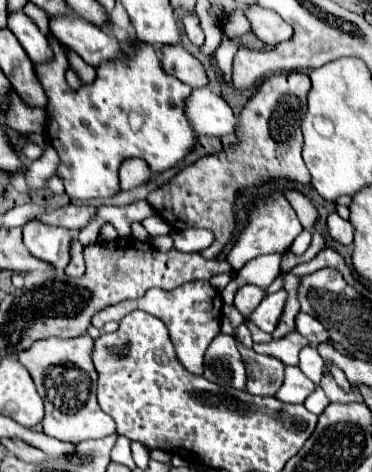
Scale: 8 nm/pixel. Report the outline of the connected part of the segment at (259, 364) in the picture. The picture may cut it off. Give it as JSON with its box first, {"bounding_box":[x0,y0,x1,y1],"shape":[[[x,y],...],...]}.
{"bounding_box":[239,345,283,395],"shape":[[[239,345],[245,369],[247,369],[247,391],[251,395],[275,395],[283,383],[283,363],[275,357],[257,355],[253,349]]]}

